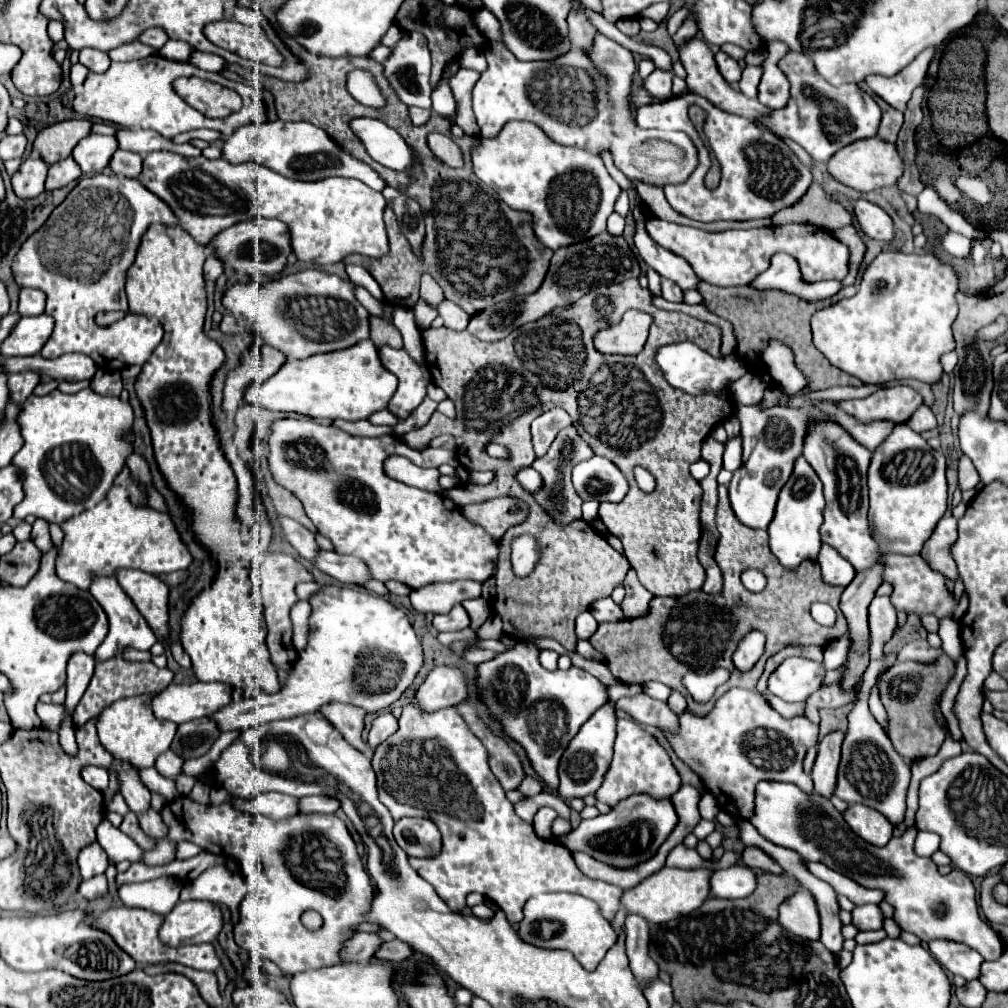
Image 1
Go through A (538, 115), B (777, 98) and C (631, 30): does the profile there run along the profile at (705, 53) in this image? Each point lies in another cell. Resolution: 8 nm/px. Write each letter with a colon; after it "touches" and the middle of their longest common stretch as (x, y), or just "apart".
A: apart
B: touches (762, 105)
C: apart

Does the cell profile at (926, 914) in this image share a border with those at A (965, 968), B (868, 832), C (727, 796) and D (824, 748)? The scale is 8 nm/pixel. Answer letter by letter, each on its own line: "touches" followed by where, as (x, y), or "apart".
A: touches (961, 943)
B: touches (861, 837)
C: touches (779, 781)
D: touches (821, 795)

